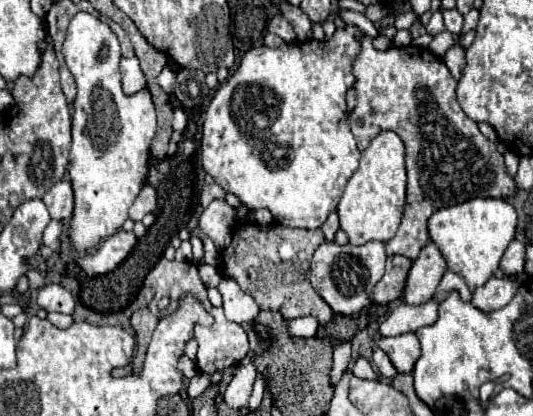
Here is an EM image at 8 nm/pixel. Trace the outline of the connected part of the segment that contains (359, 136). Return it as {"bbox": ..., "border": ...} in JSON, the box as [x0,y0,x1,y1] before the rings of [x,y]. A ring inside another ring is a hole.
{"bbox":[349,36,516,260],"border":[[[364,36],[362,50],[354,62],[356,74],[356,108],[349,114],[349,124],[356,144],[360,150],[366,150],[370,140],[382,130],[394,130],[402,142],[406,144],[406,170],[408,170],[408,198],[404,208],[402,224],[396,236],[386,242],[386,254],[402,254],[410,260],[416,260],[420,250],[430,240],[428,236],[428,218],[432,212],[444,206],[454,206],[466,202],[468,198],[510,198],[516,194],[514,180],[508,176],[504,168],[504,158],[496,150],[496,144],[490,142],[478,130],[478,124],[468,118],[454,94],[456,80],[446,68],[444,60],[434,56],[428,48],[404,46],[404,48],[388,48],[384,52],[374,50],[372,38]]]}

